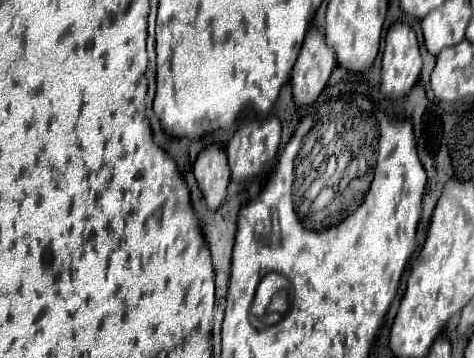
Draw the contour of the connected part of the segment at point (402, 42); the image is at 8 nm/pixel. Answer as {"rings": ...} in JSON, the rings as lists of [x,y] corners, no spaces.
{"rings":[[[400,21],[392,23],[386,33],[386,45],[384,45],[384,53],[382,53],[382,83],[380,83],[382,93],[390,99],[404,97],[418,81],[420,69],[422,69],[422,57],[418,53],[416,33],[406,23],[400,23]]]}

